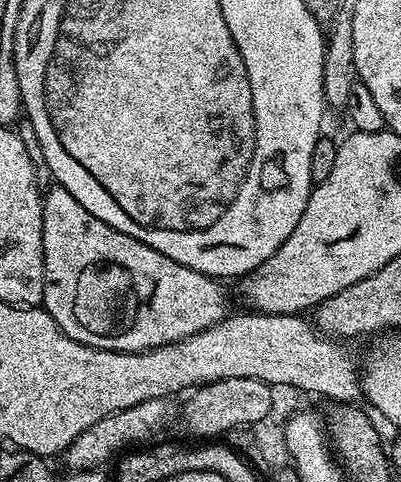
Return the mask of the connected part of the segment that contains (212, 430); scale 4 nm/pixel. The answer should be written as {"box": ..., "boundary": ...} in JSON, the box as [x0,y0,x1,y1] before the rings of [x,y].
{"box":[179,378,274,440],"boundary":[[[224,378],[218,382],[210,382],[204,386],[198,386],[188,395],[189,398],[185,402],[185,407],[180,407],[179,418],[181,414],[181,422],[185,425],[185,430],[189,434],[194,434],[197,440],[213,440],[218,436],[225,436],[229,429],[239,425],[256,426],[264,423],[263,420],[273,410],[273,394],[274,387],[263,380],[255,380],[254,378]]]}

